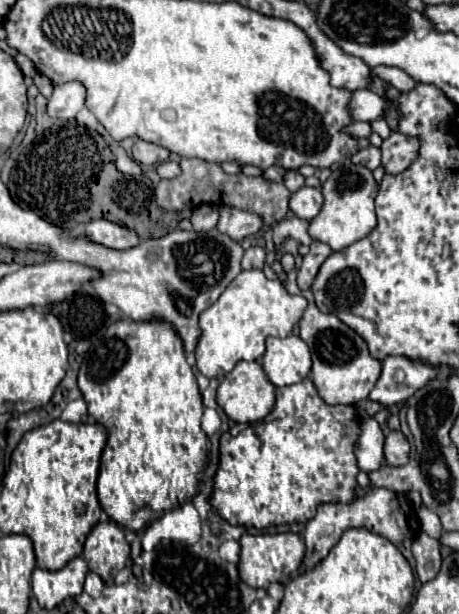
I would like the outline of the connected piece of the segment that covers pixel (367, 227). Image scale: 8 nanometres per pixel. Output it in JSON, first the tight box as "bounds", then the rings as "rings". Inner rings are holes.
{"bounds":[308,164,378,252],"rings":[[[362,164],[350,166],[336,166],[332,174],[322,184],[324,204],[316,218],[310,220],[308,234],[314,240],[326,242],[334,252],[346,250],[350,244],[366,238],[376,226],[376,212],[374,212],[374,198],[378,194],[378,182],[372,176],[372,170]]]}

